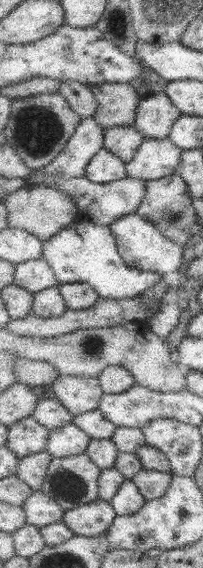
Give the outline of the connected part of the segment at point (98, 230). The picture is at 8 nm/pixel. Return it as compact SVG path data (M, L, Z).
M77 221L58 235L44 240L44 259L62 284L89 284L102 298L134 299L156 286L162 276L152 271L132 269L123 261L111 226Z

